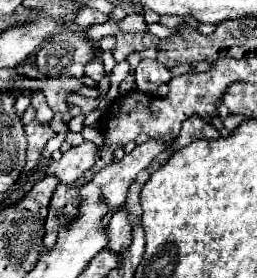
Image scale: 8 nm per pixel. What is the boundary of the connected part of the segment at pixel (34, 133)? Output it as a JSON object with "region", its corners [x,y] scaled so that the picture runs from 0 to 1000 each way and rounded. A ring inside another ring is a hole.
{"region":[[[105,385],[105,399],[89,406],[89,457],[97,457],[97,493],[105,493],[105,579],[97,579],[97,601],[74,629],[74,644],[105,644],[105,629],[121,622],[121,608],[144,594],[144,579],[160,572],[160,543],[183,514],[191,493],[206,493],[206,464],[191,450],[160,450],[144,442],[136,428],[136,392],[128,385]]]}

